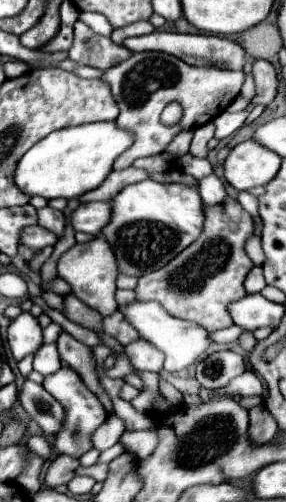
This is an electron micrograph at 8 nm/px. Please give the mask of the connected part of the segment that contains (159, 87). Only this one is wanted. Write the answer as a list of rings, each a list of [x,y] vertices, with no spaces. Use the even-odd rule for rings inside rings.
[[[150,51],[150,53],[132,53],[128,61],[122,61],[106,69],[102,79],[110,85],[112,95],[120,107],[116,125],[134,135],[132,147],[128,147],[114,161],[114,169],[124,169],[130,167],[132,161],[138,157],[150,157],[162,153],[180,129],[194,129],[214,119],[214,115],[218,115],[220,109],[226,109],[240,93],[240,87],[244,83],[244,73],[228,71],[214,65],[192,67],[168,53]],[[220,99],[222,99],[222,107],[220,107]],[[172,101],[178,101],[184,111],[180,127],[164,127],[160,123],[162,109]]]

